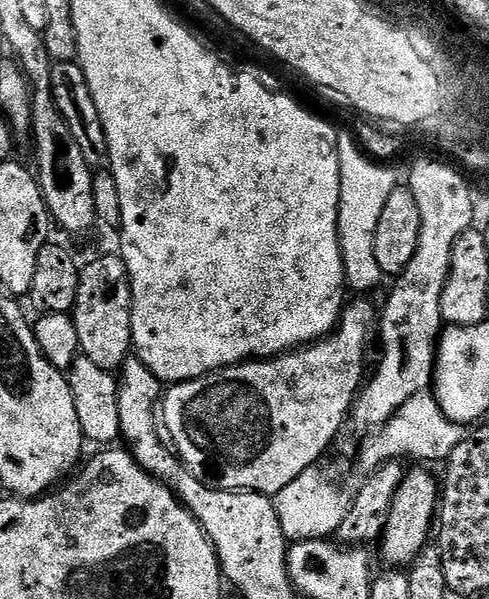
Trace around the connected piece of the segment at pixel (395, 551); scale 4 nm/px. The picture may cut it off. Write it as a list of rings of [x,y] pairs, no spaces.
[[[417,466],[414,470],[406,471],[403,482],[393,499],[393,505],[389,511],[389,517],[385,523],[385,531],[381,533],[379,547],[381,547],[381,556],[386,560],[389,566],[408,566],[412,564],[413,559],[418,556],[424,548],[430,543],[429,531],[434,531],[435,517],[439,512],[439,480],[429,472],[424,472],[424,467]]]

